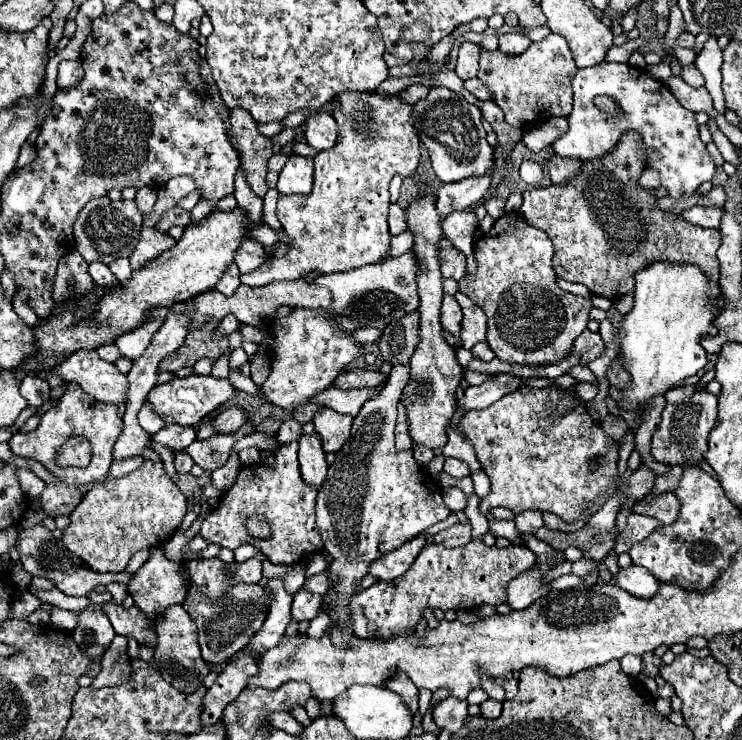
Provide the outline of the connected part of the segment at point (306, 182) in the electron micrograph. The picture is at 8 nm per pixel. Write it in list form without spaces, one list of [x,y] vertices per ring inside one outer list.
[[[292,154],[278,178],[278,192],[280,194],[308,194],[312,192],[312,174],[314,162],[312,158]]]

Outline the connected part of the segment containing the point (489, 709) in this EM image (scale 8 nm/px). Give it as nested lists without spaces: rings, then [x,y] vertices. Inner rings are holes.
[[[488,698],[486,702],[480,704],[480,708],[482,708],[482,716],[484,718],[498,718],[500,712],[502,712],[502,702]]]

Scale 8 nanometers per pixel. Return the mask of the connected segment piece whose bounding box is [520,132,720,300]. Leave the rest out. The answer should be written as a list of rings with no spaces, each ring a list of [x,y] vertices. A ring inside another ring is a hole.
[[[624,132],[612,152],[596,160],[582,162],[580,172],[566,184],[552,184],[548,188],[532,188],[524,192],[524,204],[520,212],[528,224],[544,230],[552,240],[554,244],[552,268],[556,276],[566,278],[570,282],[580,282],[588,286],[592,294],[610,300],[622,298],[624,294],[634,290],[634,274],[658,260],[668,260],[676,264],[678,262],[696,264],[704,274],[708,274],[712,294],[718,294],[720,264],[716,260],[716,250],[720,248],[720,232],[694,226],[678,214],[670,214],[656,208],[658,198],[654,196],[654,190],[642,188],[638,184],[638,178],[642,176],[644,168],[646,168],[646,154],[644,154],[642,138],[638,136],[638,132]]]

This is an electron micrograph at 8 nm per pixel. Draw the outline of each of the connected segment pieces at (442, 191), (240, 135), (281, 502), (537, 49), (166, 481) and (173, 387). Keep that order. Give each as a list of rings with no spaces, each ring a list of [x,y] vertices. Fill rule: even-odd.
[[[488,174],[488,176],[472,176],[456,184],[442,184],[438,188],[438,200],[436,200],[438,214],[446,218],[450,212],[466,210],[468,206],[482,202],[490,188],[490,180],[492,178]]]
[[[242,108],[232,110],[230,124],[232,124],[232,138],[238,146],[240,162],[246,172],[248,186],[256,192],[256,196],[264,198],[264,194],[268,192],[266,164],[268,164],[268,158],[272,156],[272,140],[258,134],[256,130],[258,124]]]
[[[290,442],[280,446],[280,450],[276,452],[276,462],[272,466],[252,464],[240,470],[236,482],[228,492],[224,492],[214,512],[210,512],[202,520],[200,534],[204,540],[220,544],[230,550],[236,550],[242,544],[254,544],[273,564],[292,566],[300,562],[306,554],[324,550],[324,542],[316,526],[314,504],[316,504],[316,490],[308,488],[304,480],[300,480],[298,442]],[[248,516],[266,516],[266,520],[270,522],[270,536],[254,538],[244,526]]]
[[[548,34],[540,42],[532,42],[520,56],[508,56],[500,50],[480,54],[478,78],[492,92],[494,102],[502,108],[504,120],[514,128],[532,128],[540,120],[554,116],[570,116],[572,112],[572,78],[578,66],[572,58],[568,42],[560,34]]]
[[[144,460],[144,464],[138,470],[126,474],[124,478],[106,480],[104,484],[92,488],[70,514],[72,522],[64,530],[62,542],[70,552],[74,552],[82,562],[86,562],[96,572],[124,572],[126,564],[138,550],[144,548],[150,550],[162,546],[176,532],[184,516],[186,516],[186,498],[180,492],[180,488],[166,476],[164,464]]]
[[[186,376],[186,378],[174,378],[166,384],[156,384],[148,392],[148,402],[152,404],[152,410],[158,412],[158,416],[166,424],[180,424],[180,426],[194,426],[204,416],[214,412],[218,406],[228,404],[236,396],[236,388],[228,380],[218,380],[214,376]]]

